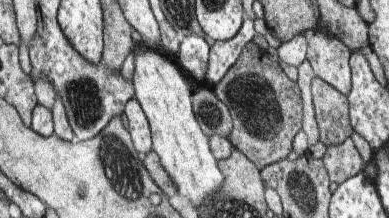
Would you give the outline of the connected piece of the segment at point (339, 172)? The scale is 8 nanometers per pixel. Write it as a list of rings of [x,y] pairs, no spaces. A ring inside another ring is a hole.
[[[351,137],[341,144],[328,146],[322,161],[325,170],[329,171],[329,178],[333,179],[335,186],[343,184],[353,176],[357,176],[365,167],[363,158],[359,156]]]

